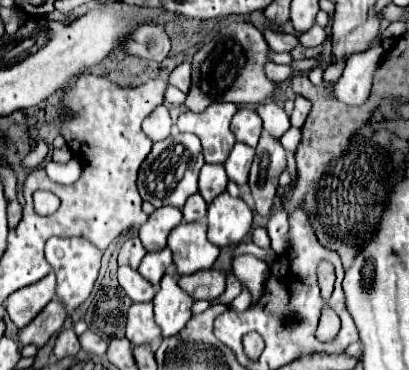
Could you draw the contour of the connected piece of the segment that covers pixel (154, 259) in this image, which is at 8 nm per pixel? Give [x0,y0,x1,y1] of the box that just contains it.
[139,247,171,289]

